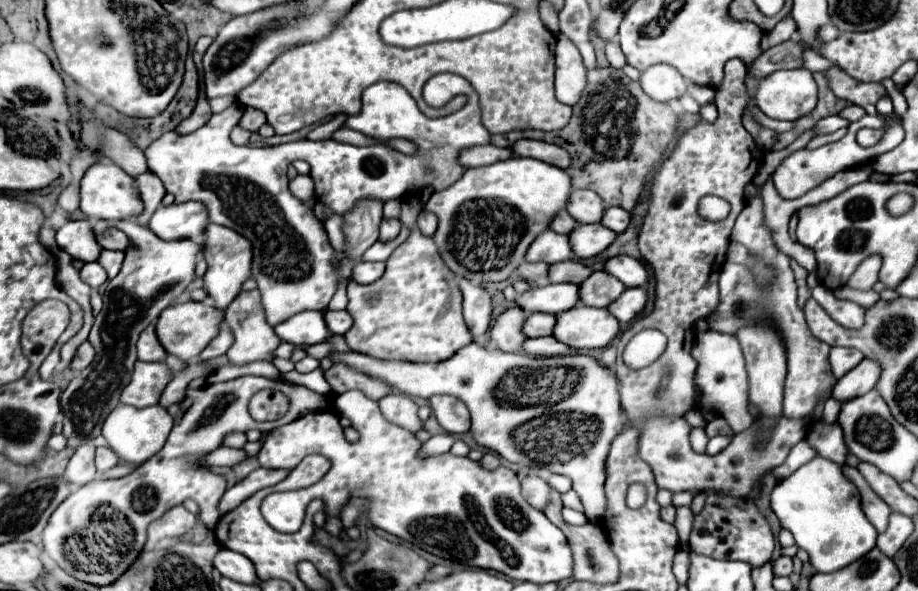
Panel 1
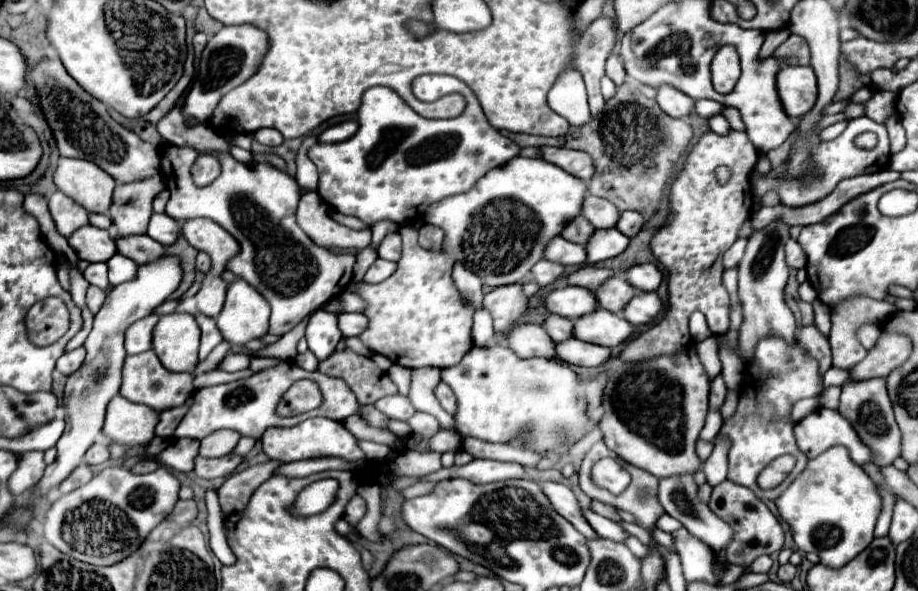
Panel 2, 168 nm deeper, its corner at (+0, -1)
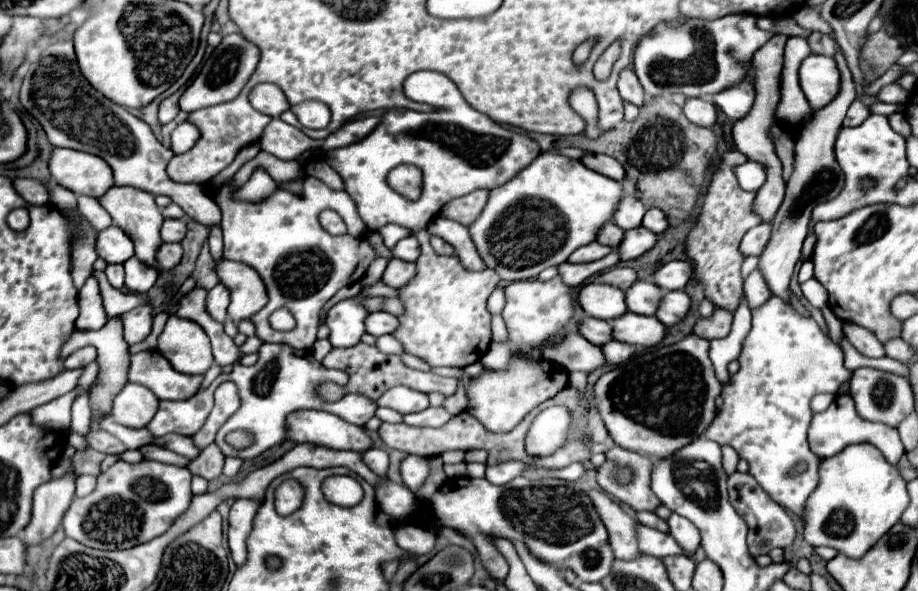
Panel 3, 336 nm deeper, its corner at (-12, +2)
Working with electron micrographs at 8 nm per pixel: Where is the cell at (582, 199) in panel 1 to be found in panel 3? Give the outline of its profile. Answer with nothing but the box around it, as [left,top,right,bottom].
[612,196,646,230]

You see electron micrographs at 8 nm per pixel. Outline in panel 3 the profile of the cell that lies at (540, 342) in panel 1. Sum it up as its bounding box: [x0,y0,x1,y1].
[602,340,636,364]

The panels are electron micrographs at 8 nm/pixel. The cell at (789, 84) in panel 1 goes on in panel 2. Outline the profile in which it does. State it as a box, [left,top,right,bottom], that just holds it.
[778,67,816,117]

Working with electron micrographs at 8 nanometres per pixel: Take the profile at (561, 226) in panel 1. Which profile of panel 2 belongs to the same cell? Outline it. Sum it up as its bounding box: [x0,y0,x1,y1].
[562,215,596,245]

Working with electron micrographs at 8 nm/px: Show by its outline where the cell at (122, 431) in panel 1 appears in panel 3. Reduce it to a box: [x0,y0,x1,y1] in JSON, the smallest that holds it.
[112,382,158,428]

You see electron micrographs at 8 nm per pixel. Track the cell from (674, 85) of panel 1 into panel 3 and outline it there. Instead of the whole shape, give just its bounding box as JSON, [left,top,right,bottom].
[682,98,716,126]

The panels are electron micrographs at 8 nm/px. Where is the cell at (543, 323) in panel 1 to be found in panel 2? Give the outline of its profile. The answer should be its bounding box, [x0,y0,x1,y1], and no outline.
[544,315,574,343]

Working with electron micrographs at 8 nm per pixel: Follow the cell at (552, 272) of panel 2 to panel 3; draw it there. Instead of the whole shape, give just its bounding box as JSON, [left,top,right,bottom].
[558,250,620,286]

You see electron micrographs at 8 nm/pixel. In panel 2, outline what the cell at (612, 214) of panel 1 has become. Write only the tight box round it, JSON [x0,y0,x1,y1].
[616,211,644,237]

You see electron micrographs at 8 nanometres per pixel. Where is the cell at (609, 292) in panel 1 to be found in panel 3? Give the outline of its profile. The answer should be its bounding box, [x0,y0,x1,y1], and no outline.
[624,280,662,316]

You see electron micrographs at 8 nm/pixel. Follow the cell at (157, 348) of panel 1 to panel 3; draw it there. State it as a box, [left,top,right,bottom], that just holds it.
[122,306,152,344]

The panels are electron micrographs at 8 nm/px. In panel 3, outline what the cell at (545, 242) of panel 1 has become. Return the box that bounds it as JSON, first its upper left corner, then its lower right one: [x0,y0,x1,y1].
[568,242,612,262]

